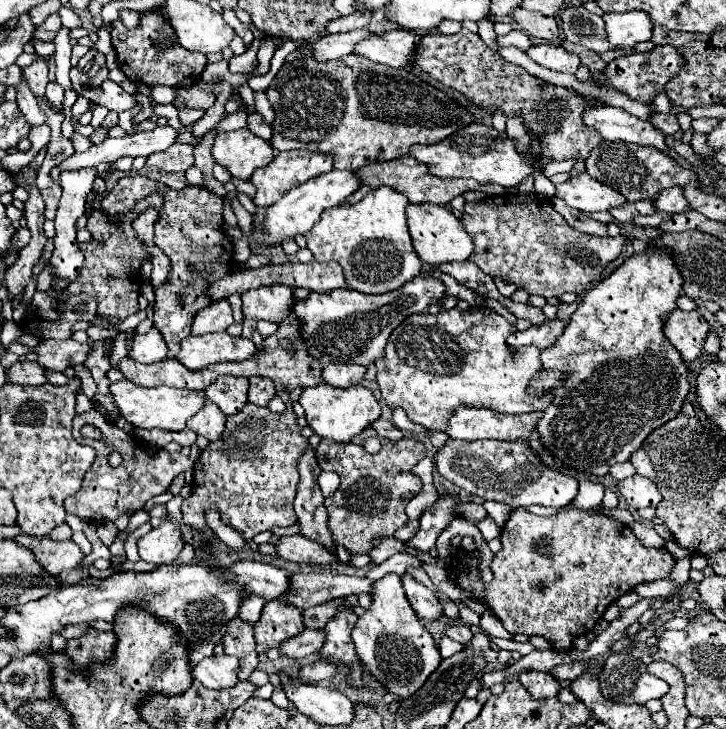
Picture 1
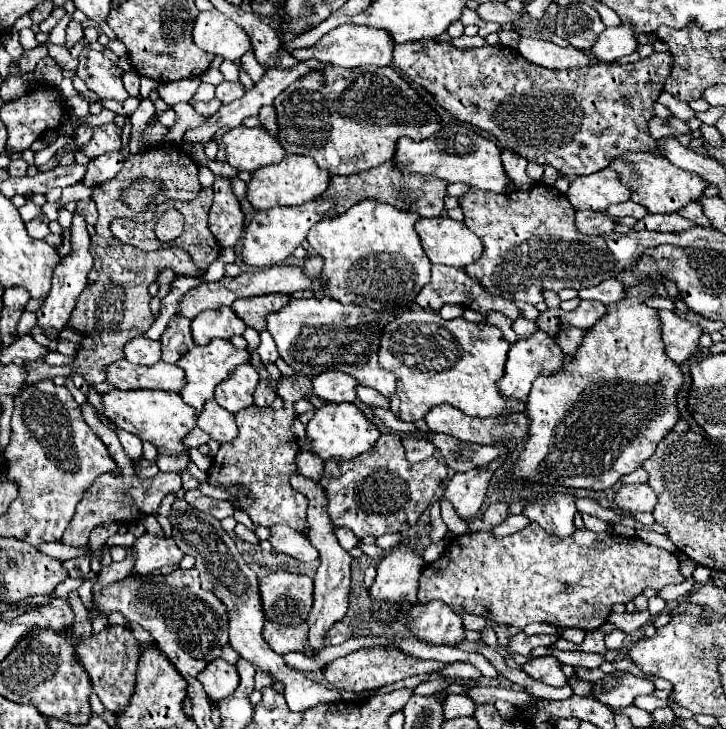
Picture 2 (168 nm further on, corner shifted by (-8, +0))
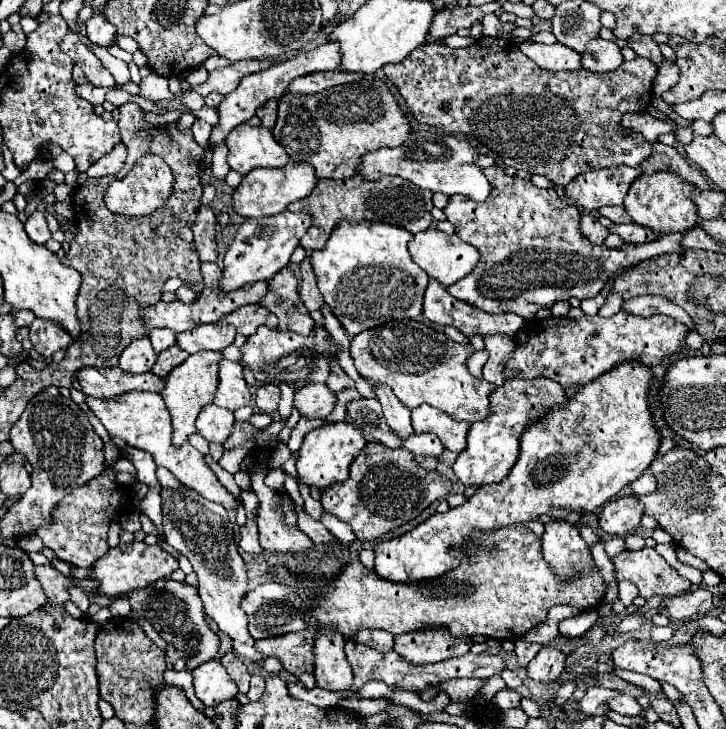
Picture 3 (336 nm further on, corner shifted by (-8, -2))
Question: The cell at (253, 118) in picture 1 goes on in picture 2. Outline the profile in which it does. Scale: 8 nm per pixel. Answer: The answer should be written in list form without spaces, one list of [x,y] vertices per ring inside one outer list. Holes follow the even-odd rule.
[[[262,106],[262,110],[260,110],[258,116],[260,116],[262,126],[264,126],[272,136],[276,136],[278,126],[276,126],[276,110],[274,110],[274,106]]]

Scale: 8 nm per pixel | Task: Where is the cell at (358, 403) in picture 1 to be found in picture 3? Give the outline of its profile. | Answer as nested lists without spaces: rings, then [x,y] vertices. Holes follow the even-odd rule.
[[[336,422],[336,424],[324,424],[320,428],[314,428],[304,436],[302,442],[300,458],[296,462],[298,476],[304,484],[314,484],[320,490],[330,486],[332,482],[340,482],[348,478],[348,468],[352,460],[364,450],[364,446],[366,446],[364,434],[350,422]]]

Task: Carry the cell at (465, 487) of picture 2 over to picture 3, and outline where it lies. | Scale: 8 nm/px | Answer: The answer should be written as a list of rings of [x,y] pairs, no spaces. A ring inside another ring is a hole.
[[[506,378],[502,386],[498,386],[490,394],[490,412],[484,420],[476,422],[470,426],[468,432],[468,446],[466,450],[458,456],[454,462],[454,474],[464,486],[482,486],[482,484],[492,484],[502,480],[508,470],[516,462],[518,454],[518,436],[522,434],[524,426],[532,424],[536,418],[544,414],[554,404],[564,404],[566,392],[564,388],[550,378]]]

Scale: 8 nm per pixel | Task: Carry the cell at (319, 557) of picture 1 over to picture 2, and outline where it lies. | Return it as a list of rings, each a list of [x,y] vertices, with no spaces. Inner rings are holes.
[[[276,524],[270,528],[270,538],[274,552],[288,554],[300,562],[312,562],[318,560],[318,550],[310,544],[308,536],[302,532],[296,532],[284,524]]]

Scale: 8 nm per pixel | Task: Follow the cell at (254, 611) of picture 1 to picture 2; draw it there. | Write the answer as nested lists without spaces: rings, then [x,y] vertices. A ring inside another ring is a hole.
[[[176,498],[172,504],[172,512],[168,516],[172,524],[172,538],[176,540],[178,548],[184,554],[190,554],[196,558],[196,570],[200,572],[202,578],[202,588],[216,594],[220,602],[228,608],[228,634],[230,634],[230,646],[250,664],[262,668],[264,672],[272,674],[274,680],[282,682],[284,696],[288,702],[288,708],[294,712],[302,712],[306,708],[312,708],[316,704],[326,704],[326,702],[338,702],[340,692],[338,690],[328,690],[326,686],[314,684],[308,680],[300,670],[288,668],[286,662],[282,660],[280,654],[276,654],[262,638],[262,628],[264,628],[264,612],[262,612],[262,602],[258,594],[258,578],[250,570],[250,566],[244,562],[242,554],[238,552],[234,540],[228,536],[228,532],[222,528],[220,520],[216,520],[208,512],[200,512],[194,506],[190,506],[186,500]]]

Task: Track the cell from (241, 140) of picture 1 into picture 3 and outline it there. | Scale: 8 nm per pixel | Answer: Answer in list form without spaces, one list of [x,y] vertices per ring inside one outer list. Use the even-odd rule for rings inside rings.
[[[240,124],[226,138],[228,164],[232,170],[246,176],[254,168],[280,168],[290,162],[290,156],[278,146],[272,132],[264,126],[252,128]]]

